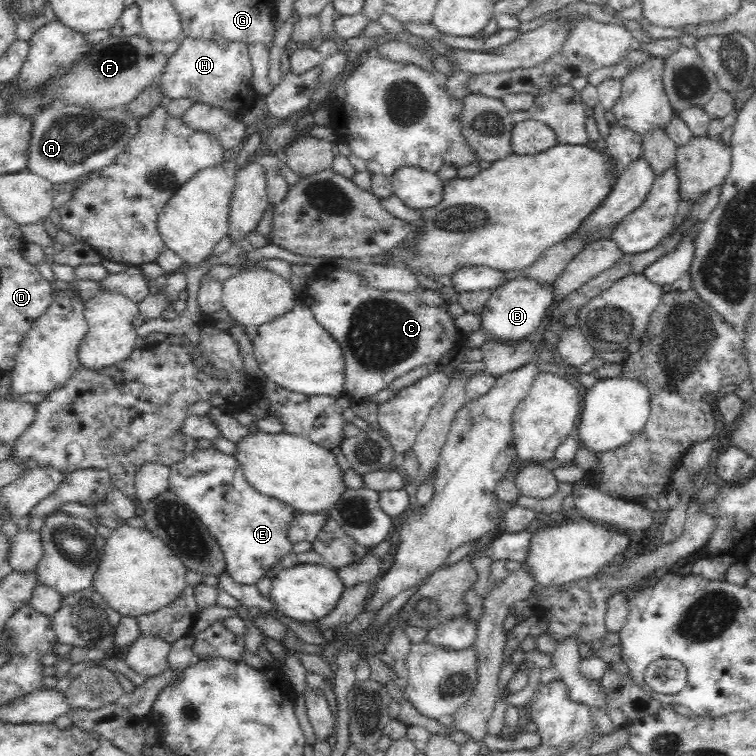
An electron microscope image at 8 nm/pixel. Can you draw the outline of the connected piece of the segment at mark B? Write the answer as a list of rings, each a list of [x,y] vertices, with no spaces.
[[[522,276],[506,281],[493,290],[480,313],[481,329],[490,332],[495,340],[518,342],[521,338],[534,338],[548,319],[547,308],[553,303],[553,284],[540,284]]]

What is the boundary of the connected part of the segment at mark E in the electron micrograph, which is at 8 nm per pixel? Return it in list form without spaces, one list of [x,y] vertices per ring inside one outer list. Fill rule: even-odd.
[[[214,447],[206,450],[196,449],[185,460],[170,466],[169,470],[169,492],[176,494],[218,541],[226,561],[226,570],[236,584],[256,585],[269,568],[277,566],[284,556],[293,553],[287,533],[292,520],[296,518],[294,517],[296,510],[281,500],[254,491],[246,481],[244,469],[240,468],[236,457],[223,454]]]

